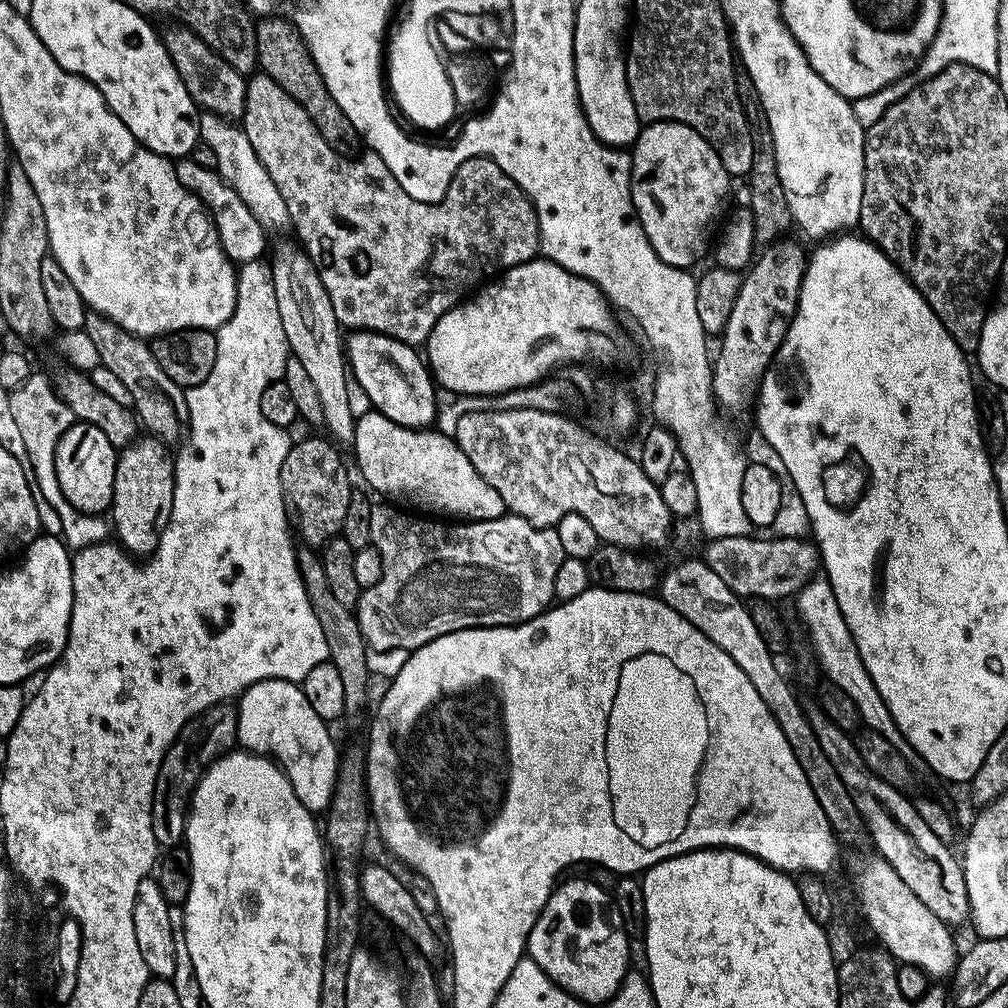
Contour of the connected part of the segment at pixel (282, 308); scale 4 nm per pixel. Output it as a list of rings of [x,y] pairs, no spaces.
[[[295,243],[284,244],[276,252],[276,257],[270,260],[272,266],[272,296],[278,298],[278,318],[280,319],[280,331],[283,343],[287,344],[288,351],[306,369],[306,375],[310,377],[310,383],[318,394],[318,402],[322,405],[324,415],[323,427],[328,428],[327,435],[337,445],[351,445],[356,433],[356,417],[350,412],[349,393],[346,391],[347,380],[350,377],[346,365],[346,344],[342,339],[342,329],[336,321],[334,306],[330,306],[330,294],[326,286],[322,286],[322,278],[318,270],[312,265],[312,259],[303,247]]]

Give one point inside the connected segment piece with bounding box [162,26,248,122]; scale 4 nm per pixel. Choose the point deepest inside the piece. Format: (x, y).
(214, 86)

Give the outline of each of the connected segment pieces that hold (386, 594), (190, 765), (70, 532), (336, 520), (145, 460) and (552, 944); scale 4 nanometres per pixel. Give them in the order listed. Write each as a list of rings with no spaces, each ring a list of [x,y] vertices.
[[[380,502],[373,507],[370,514],[370,538],[372,539],[371,547],[378,550],[382,558],[382,576],[374,586],[363,589],[360,593],[360,600],[354,609],[356,621],[364,635],[365,645],[369,649],[377,648],[380,652],[392,652],[395,648],[404,648],[411,650],[421,648],[426,642],[438,638],[442,634],[450,634],[458,630],[467,628],[500,628],[504,624],[521,624],[524,620],[533,620],[539,616],[553,603],[554,600],[554,578],[557,577],[558,568],[562,566],[565,559],[562,550],[562,542],[558,538],[555,527],[551,528],[534,528],[526,518],[505,514],[499,516],[497,520],[474,520],[471,522],[437,522],[432,518],[421,518],[419,515],[407,516],[404,512],[399,512],[396,508],[391,508],[391,503]]]
[[[225,702],[215,704],[214,707],[201,712],[176,735],[176,743],[169,748],[164,756],[162,766],[158,770],[154,798],[152,799],[154,838],[161,849],[175,848],[183,841],[192,789],[195,788],[208,765],[237,747],[237,730],[236,704]]]
[[[34,374],[18,390],[10,393],[10,411],[14,414],[19,433],[22,434],[29,464],[30,483],[36,504],[48,515],[56,519],[54,534],[68,545],[69,549],[79,550],[86,546],[103,544],[109,539],[110,524],[103,515],[90,512],[79,512],[70,502],[66,502],[66,494],[62,494],[62,486],[58,486],[58,474],[54,470],[54,458],[58,450],[58,442],[66,430],[74,422],[70,406],[56,393],[53,381],[40,374]]]
[[[308,436],[300,441],[297,439],[286,454],[286,462],[282,462],[280,475],[284,499],[294,513],[295,531],[296,528],[300,531],[303,543],[308,546],[323,546],[341,535],[346,506],[350,506],[354,491],[353,485],[348,485],[344,464],[336,453],[337,445],[331,439],[321,436]]]
[[[145,435],[133,440],[116,458],[110,524],[120,547],[136,558],[151,557],[172,513],[176,466],[173,453],[168,452],[169,445]]]
[[[568,880],[565,884],[560,882],[553,887],[546,906],[538,914],[528,935],[526,956],[527,959],[533,960],[559,988],[564,988],[577,1000],[583,1000],[589,1005],[600,1003],[603,1005],[615,996],[624,977],[630,971],[628,940],[629,933],[625,932],[614,919],[609,893],[607,896],[592,880]]]

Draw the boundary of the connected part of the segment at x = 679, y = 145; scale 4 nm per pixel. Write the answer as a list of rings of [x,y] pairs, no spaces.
[[[673,120],[645,123],[636,143],[631,145],[630,155],[632,205],[654,254],[670,266],[691,269],[707,248],[709,251],[714,228],[712,232],[708,224],[721,219],[720,211],[728,196],[730,177],[726,166],[722,166],[722,158],[702,134]]]

